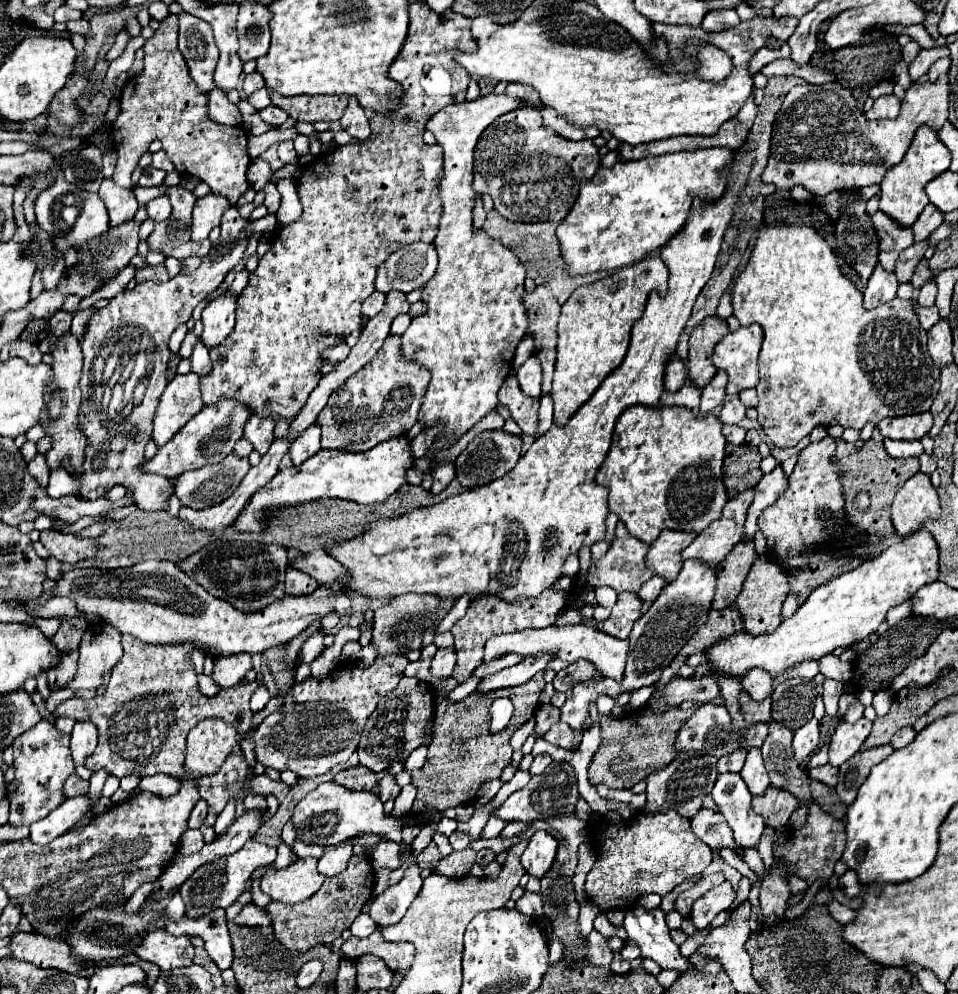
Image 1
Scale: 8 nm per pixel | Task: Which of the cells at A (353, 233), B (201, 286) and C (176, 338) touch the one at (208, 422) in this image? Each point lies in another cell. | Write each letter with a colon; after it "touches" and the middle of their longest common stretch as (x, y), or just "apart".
A: touches (231, 399)
B: touches (151, 473)
C: apart

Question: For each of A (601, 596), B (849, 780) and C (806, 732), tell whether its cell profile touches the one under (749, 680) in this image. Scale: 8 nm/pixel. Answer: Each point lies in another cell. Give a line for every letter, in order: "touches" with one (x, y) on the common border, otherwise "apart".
A: apart
B: apart
C: apart

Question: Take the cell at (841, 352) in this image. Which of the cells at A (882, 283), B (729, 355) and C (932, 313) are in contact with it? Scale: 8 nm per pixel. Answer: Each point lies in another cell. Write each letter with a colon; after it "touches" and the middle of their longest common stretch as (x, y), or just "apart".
A: touches (875, 307)
B: touches (759, 349)
C: touches (918, 318)

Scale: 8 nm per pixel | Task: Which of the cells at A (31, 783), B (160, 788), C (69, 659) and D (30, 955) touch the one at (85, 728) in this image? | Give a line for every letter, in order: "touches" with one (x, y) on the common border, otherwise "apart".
A: touches (70, 750)
B: apart
C: apart
D: apart

